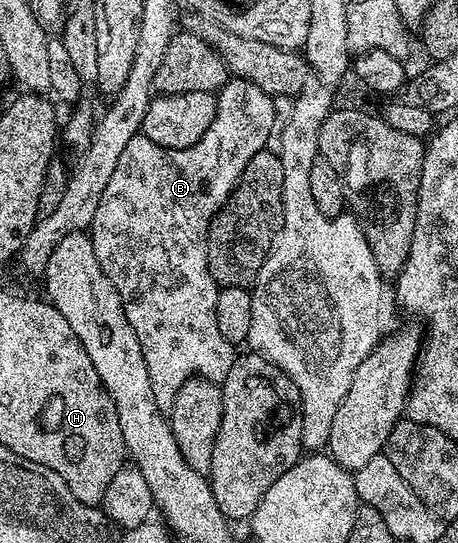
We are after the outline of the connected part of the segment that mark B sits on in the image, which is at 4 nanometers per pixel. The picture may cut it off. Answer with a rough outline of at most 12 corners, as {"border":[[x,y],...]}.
{"border":[[244,78],[192,149],[142,132],[90,227],[157,395],[238,356],[213,218],[269,145]]}

